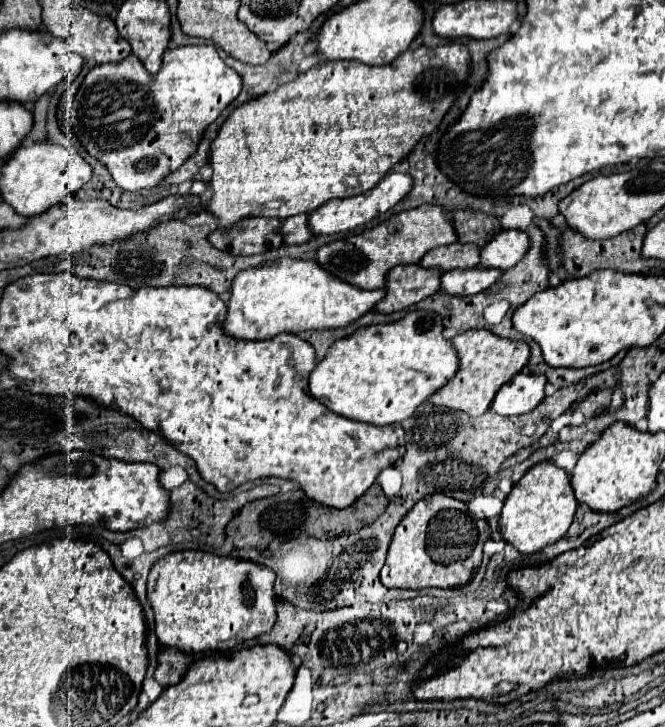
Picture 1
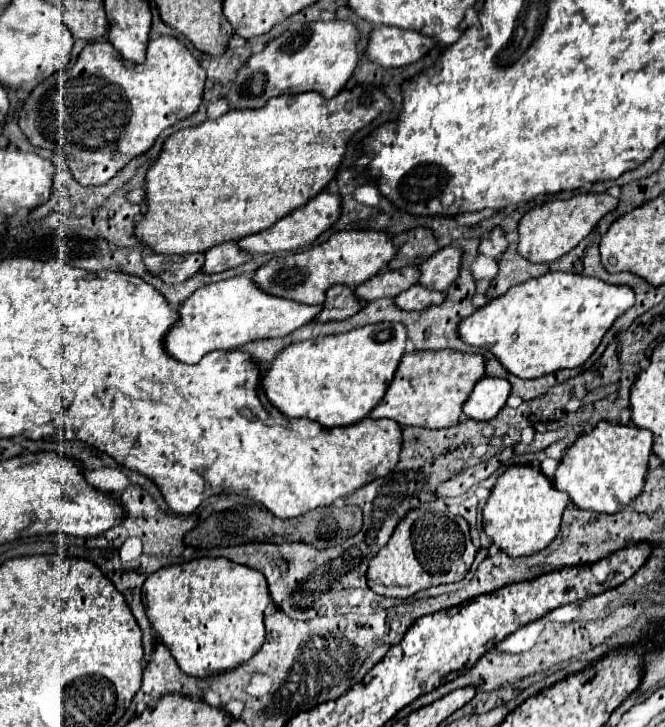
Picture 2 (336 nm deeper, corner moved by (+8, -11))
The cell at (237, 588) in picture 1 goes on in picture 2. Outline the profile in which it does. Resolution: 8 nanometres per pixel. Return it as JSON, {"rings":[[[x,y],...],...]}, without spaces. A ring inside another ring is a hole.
{"rings":[[[203,557],[169,565],[145,581],[145,611],[153,629],[175,657],[179,669],[207,679],[249,661],[265,643],[263,611],[271,603],[261,571],[225,557]]]}

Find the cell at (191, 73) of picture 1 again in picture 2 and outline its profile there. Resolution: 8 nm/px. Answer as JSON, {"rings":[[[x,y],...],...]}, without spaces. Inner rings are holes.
{"rings":[[[175,37],[151,39],[147,45],[147,59],[141,65],[125,61],[109,41],[95,41],[85,45],[71,67],[53,73],[31,91],[19,111],[19,127],[31,145],[41,149],[49,149],[51,145],[53,151],[61,151],[65,157],[71,155],[69,169],[75,181],[81,185],[103,185],[133,157],[151,149],[161,131],[191,117],[201,103],[203,85],[203,67]]]}

